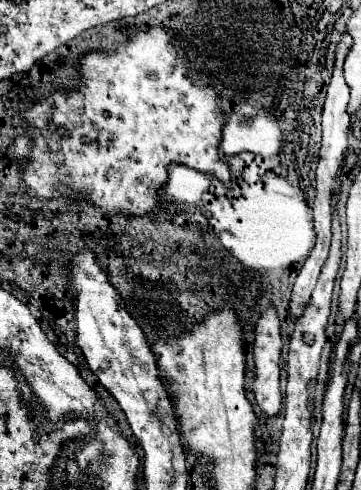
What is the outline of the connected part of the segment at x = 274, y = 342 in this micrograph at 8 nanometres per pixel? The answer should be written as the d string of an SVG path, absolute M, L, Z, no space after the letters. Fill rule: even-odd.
M270 305L256 323L256 341L254 341L256 379L252 383L254 397L266 415L276 415L282 405L280 353L282 353L280 319L276 307Z

